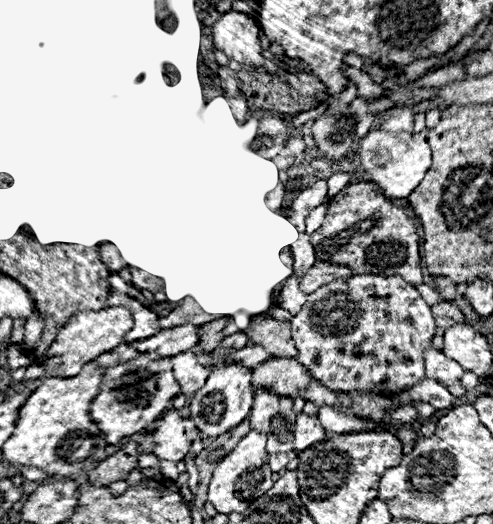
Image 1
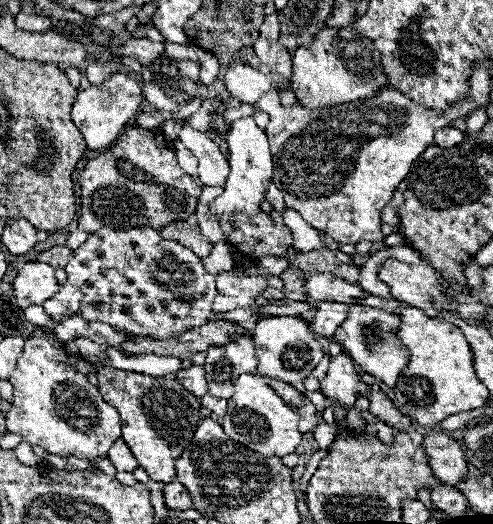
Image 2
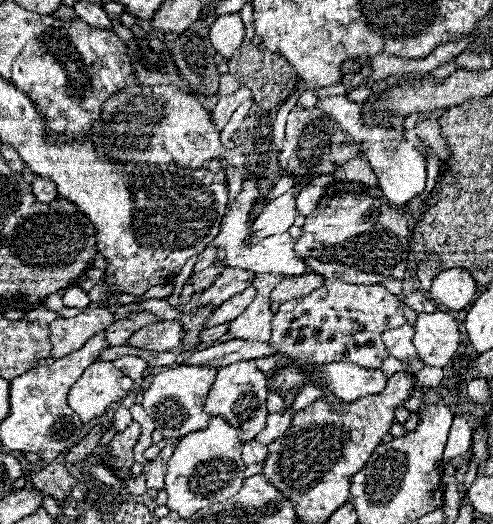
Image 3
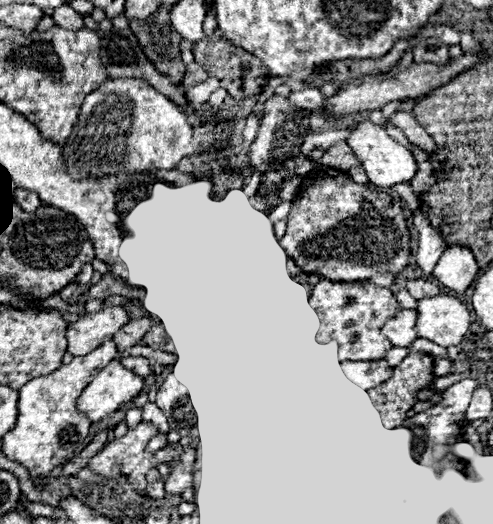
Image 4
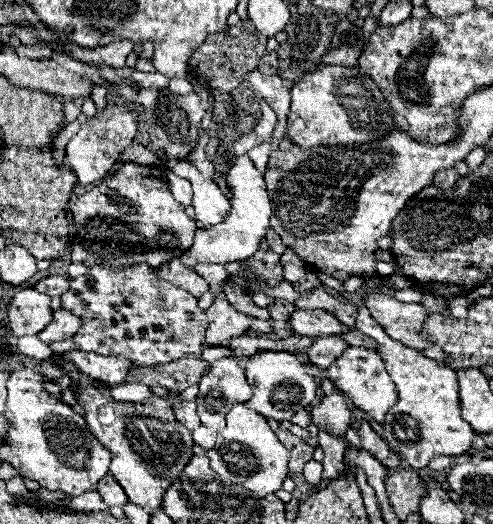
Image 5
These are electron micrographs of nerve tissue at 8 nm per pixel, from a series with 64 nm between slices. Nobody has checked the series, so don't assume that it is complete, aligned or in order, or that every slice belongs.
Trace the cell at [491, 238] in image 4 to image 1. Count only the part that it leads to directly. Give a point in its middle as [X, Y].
[485, 206]

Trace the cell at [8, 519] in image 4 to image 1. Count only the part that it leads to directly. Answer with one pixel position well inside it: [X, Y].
[51, 503]

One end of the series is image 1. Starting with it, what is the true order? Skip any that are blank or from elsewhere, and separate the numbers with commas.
1, 2, 5, 3, 4

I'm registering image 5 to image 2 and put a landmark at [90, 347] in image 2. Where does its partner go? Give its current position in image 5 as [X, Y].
[82, 379]

